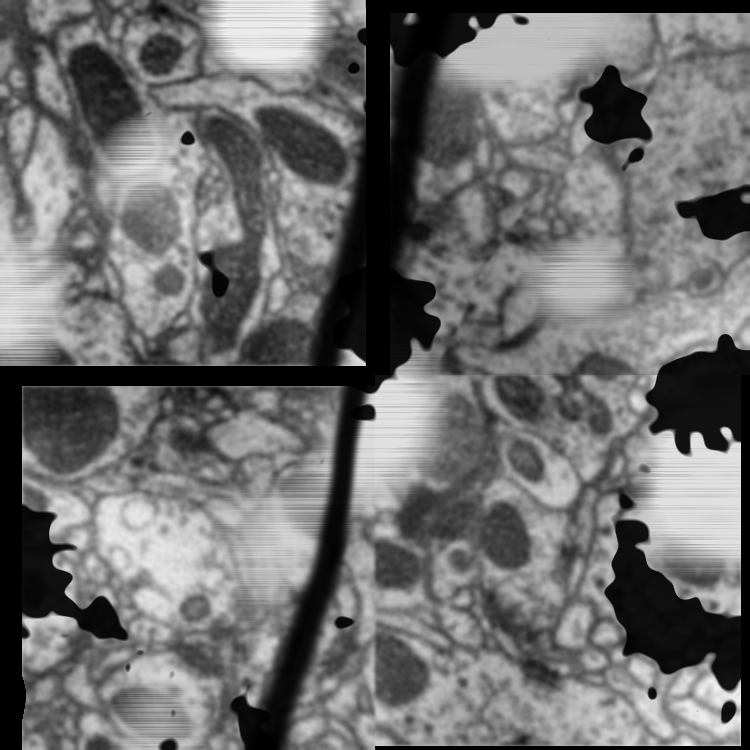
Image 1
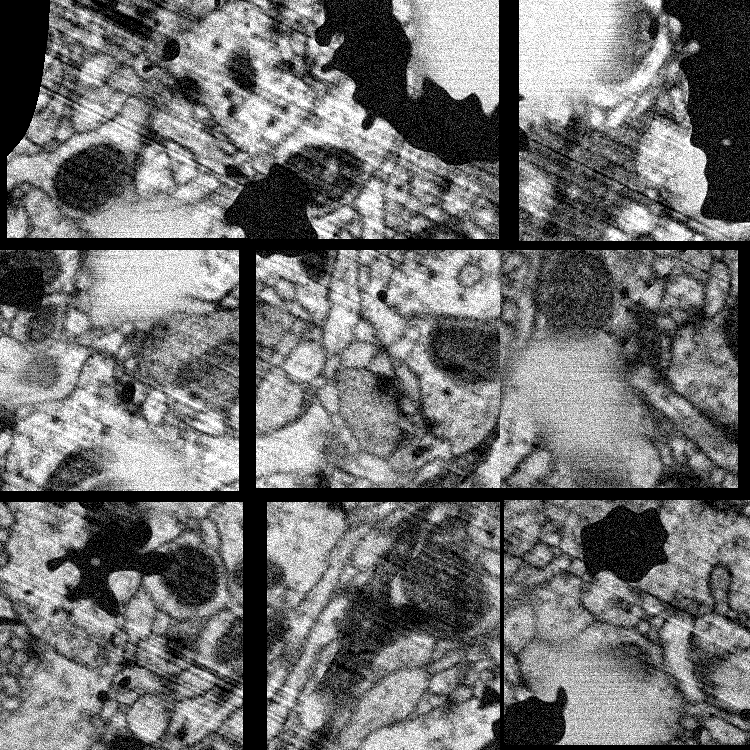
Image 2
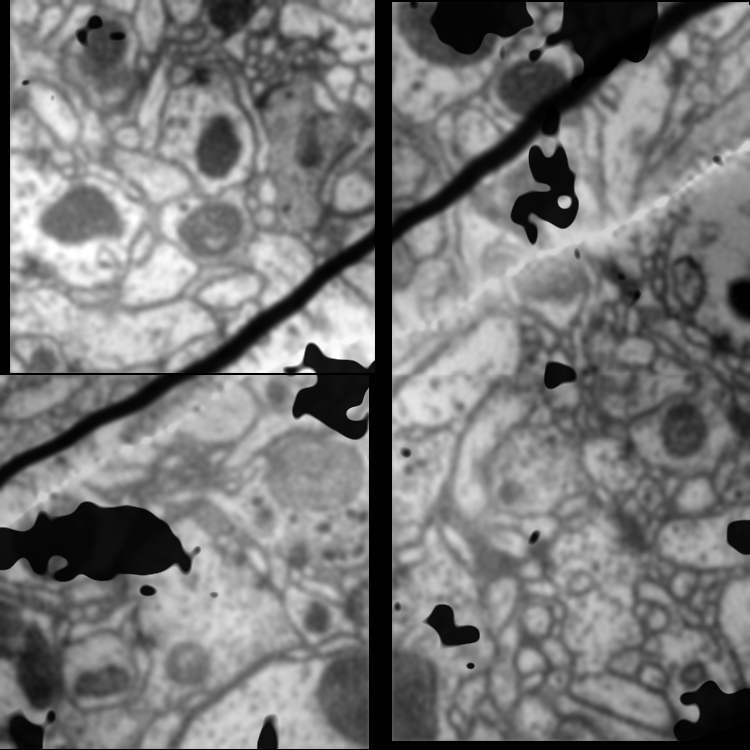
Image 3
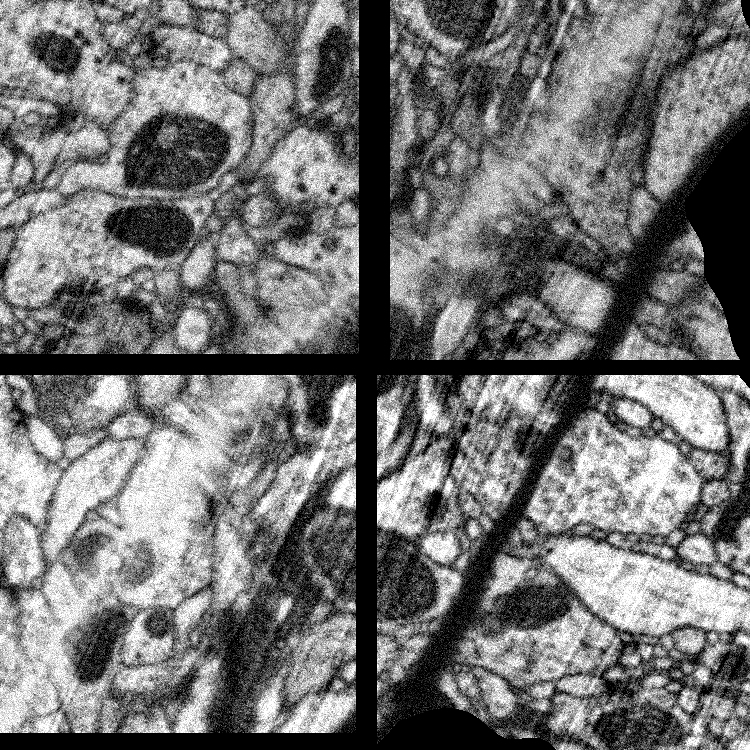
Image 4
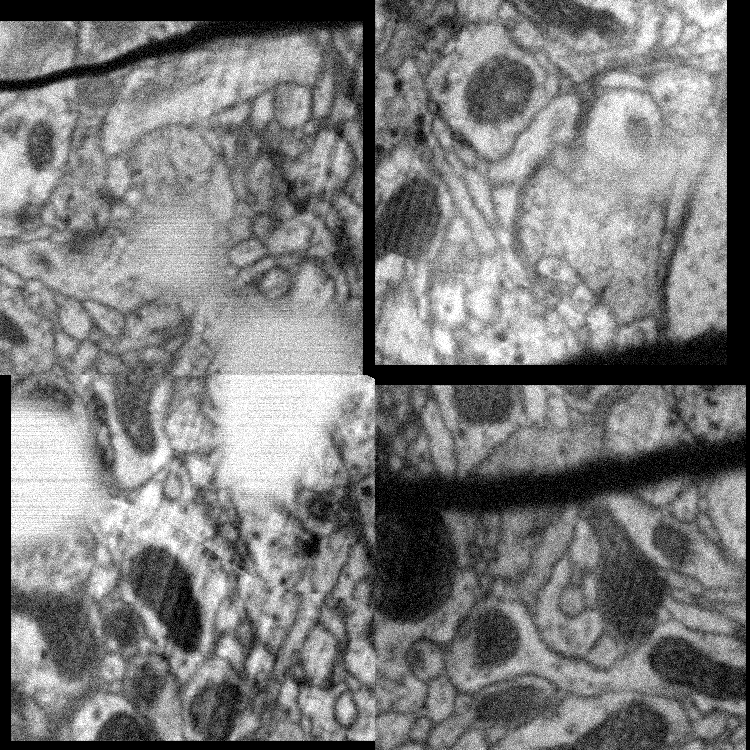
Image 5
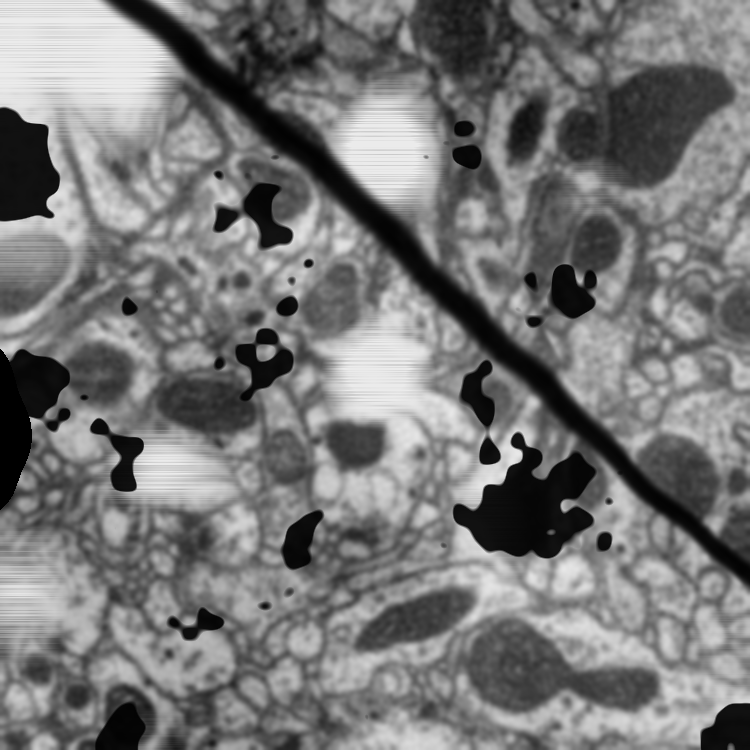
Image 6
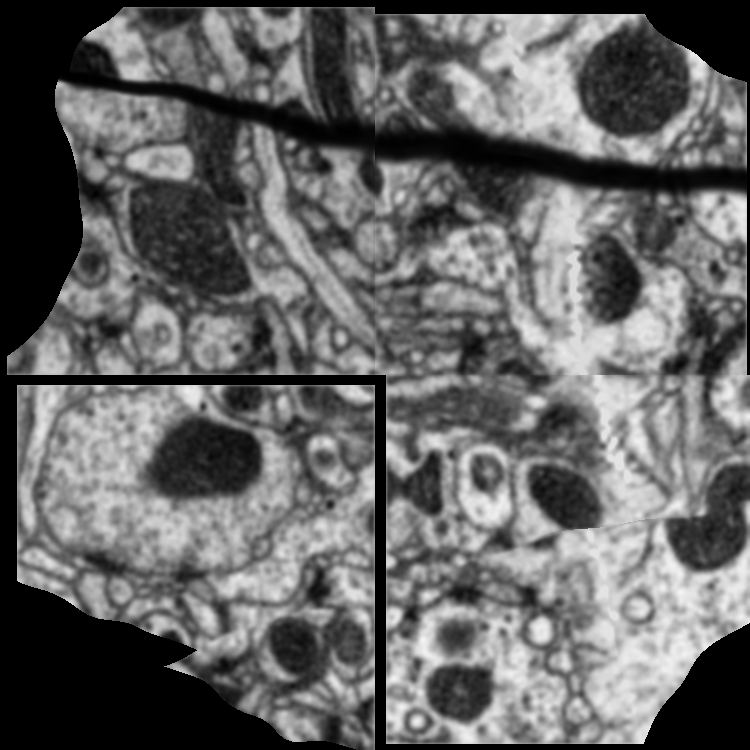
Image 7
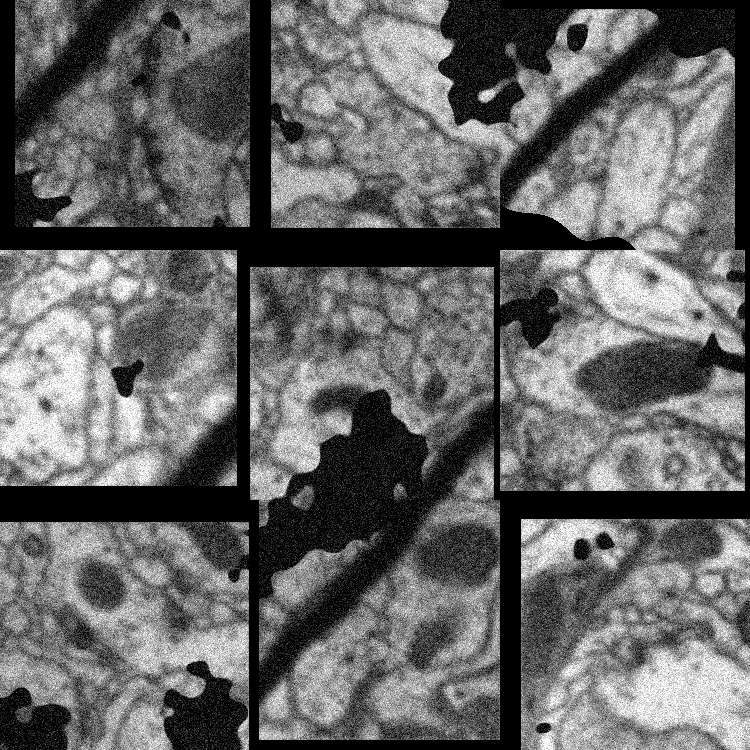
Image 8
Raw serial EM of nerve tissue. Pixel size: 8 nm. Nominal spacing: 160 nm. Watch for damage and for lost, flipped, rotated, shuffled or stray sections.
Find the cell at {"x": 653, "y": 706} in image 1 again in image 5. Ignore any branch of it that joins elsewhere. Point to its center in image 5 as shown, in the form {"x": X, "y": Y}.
{"x": 440, "y": 700}

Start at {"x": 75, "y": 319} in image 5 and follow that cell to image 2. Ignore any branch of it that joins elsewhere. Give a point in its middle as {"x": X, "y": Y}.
{"x": 519, "y": 628}

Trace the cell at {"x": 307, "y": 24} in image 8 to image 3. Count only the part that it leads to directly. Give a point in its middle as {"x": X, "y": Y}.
{"x": 650, "y": 385}

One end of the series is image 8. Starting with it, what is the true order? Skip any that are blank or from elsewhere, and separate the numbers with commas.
8, 4, 2, 3, 5, 6, 7, 1

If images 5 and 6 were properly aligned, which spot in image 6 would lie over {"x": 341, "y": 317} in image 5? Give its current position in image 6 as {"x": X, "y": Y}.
{"x": 41, "y": 644}

